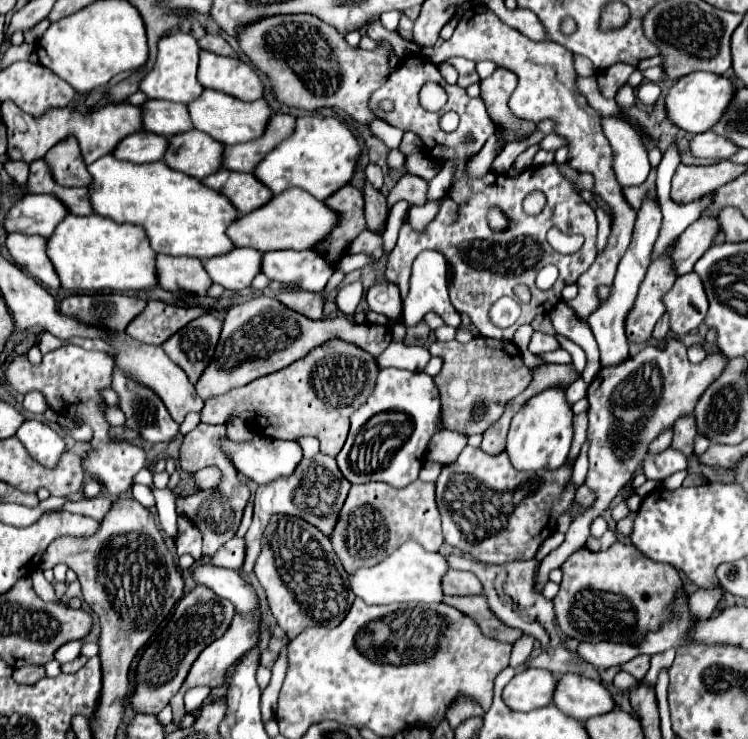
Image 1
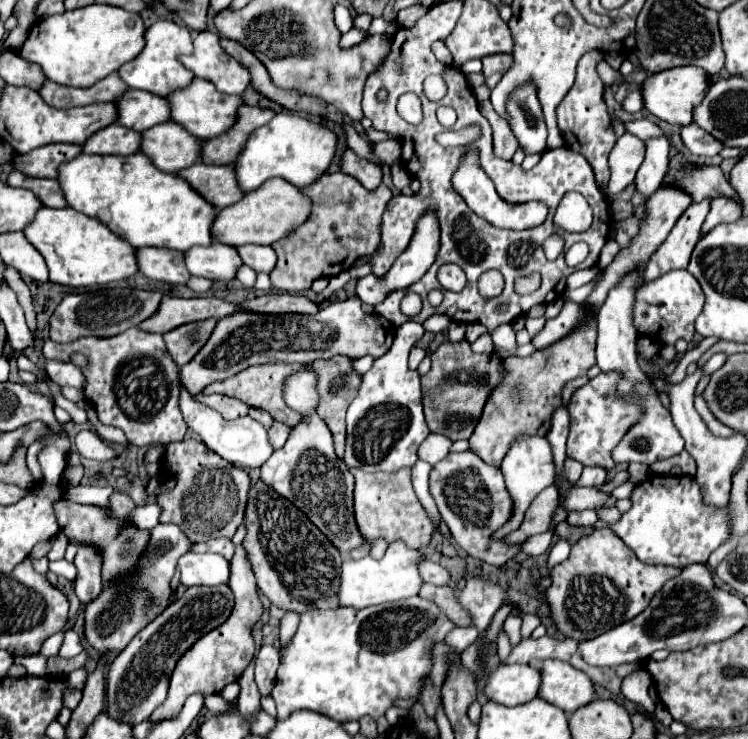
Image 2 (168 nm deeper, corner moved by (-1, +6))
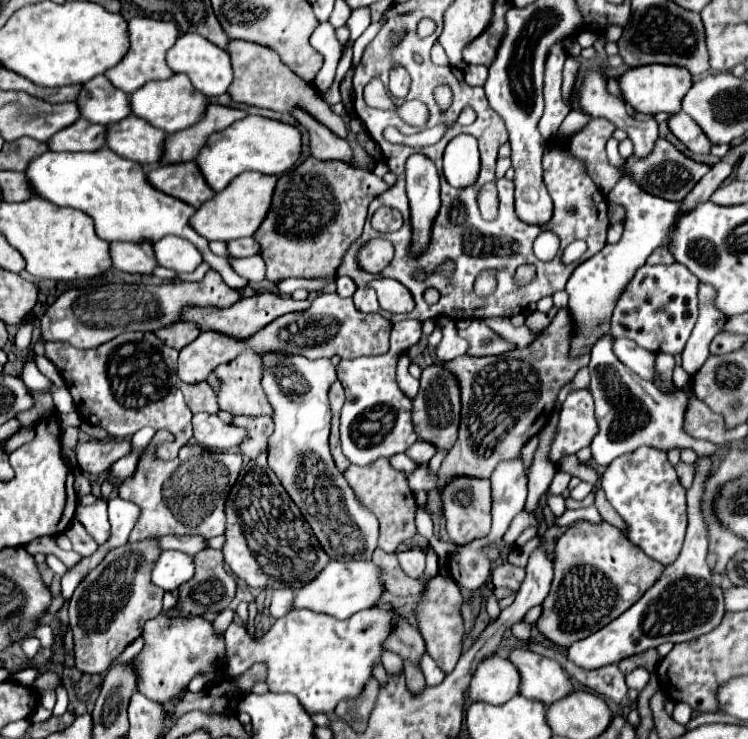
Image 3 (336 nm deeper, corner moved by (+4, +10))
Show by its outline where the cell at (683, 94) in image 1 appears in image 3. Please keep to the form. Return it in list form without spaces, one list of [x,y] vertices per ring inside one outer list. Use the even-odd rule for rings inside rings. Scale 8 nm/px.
[[[643,65],[633,67],[625,71],[621,77],[617,77],[623,101],[629,103],[637,113],[657,115],[657,113],[669,113],[675,115],[681,111],[681,97],[691,89],[691,75],[687,69],[679,69],[675,65]]]

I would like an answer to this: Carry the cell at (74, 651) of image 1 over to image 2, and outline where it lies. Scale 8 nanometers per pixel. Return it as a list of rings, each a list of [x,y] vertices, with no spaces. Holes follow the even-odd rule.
[[[60,631],[60,633],[54,633],[52,637],[48,637],[48,639],[44,641],[44,645],[42,645],[40,653],[42,653],[44,657],[54,657],[54,655],[58,655],[58,651],[60,651],[60,645],[62,645],[62,639],[64,639],[64,631]]]

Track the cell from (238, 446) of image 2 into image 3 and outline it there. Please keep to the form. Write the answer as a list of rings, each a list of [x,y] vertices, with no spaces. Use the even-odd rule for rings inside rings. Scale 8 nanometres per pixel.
[[[193,415],[193,437],[201,447],[209,451],[231,451],[245,439],[245,435],[245,429],[223,423],[217,415]]]

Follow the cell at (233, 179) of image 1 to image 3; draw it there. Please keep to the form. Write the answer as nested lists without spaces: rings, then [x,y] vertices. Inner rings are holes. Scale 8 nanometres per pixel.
[[[195,161],[159,165],[147,173],[147,181],[157,191],[181,199],[193,209],[199,209],[207,199],[215,195],[215,191],[205,183]]]

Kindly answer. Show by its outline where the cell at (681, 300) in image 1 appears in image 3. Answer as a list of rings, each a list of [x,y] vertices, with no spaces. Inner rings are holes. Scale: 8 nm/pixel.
[[[643,265],[621,295],[613,319],[611,335],[627,337],[651,353],[681,355],[697,321],[699,279],[683,265]]]

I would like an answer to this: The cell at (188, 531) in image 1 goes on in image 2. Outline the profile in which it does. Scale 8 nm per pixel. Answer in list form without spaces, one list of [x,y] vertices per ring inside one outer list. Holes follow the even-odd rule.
[[[156,525],[150,531],[150,543],[140,561],[140,573],[126,583],[110,585],[86,607],[86,641],[98,651],[120,653],[134,635],[144,629],[166,605],[170,597],[170,579],[180,555],[192,551],[194,543],[188,543],[182,529],[176,525]]]

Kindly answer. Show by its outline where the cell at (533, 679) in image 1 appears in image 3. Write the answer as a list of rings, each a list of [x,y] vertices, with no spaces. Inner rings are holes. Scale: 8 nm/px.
[[[497,655],[485,657],[479,661],[469,683],[469,699],[501,705],[519,693],[519,683],[521,675],[515,671],[509,659]]]

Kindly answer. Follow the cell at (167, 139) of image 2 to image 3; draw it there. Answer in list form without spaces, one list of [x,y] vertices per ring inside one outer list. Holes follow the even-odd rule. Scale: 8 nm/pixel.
[[[125,117],[115,125],[107,127],[107,145],[113,153],[137,161],[141,165],[157,163],[163,155],[165,133],[153,129],[139,117]]]

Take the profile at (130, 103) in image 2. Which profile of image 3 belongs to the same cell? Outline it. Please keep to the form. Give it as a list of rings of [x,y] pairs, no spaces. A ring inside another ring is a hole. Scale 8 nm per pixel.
[[[99,75],[81,87],[75,103],[79,105],[79,113],[83,119],[101,125],[111,125],[131,113],[127,99],[127,93],[115,89],[107,81],[107,77]]]

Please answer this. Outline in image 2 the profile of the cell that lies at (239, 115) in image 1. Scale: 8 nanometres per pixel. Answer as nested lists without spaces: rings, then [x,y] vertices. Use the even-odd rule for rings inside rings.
[[[194,79],[186,89],[180,89],[168,97],[172,107],[172,119],[180,125],[184,125],[192,135],[208,139],[208,137],[220,137],[220,133],[226,133],[236,125],[236,109],[244,105],[242,97],[232,97],[226,93],[220,93],[210,81]]]

